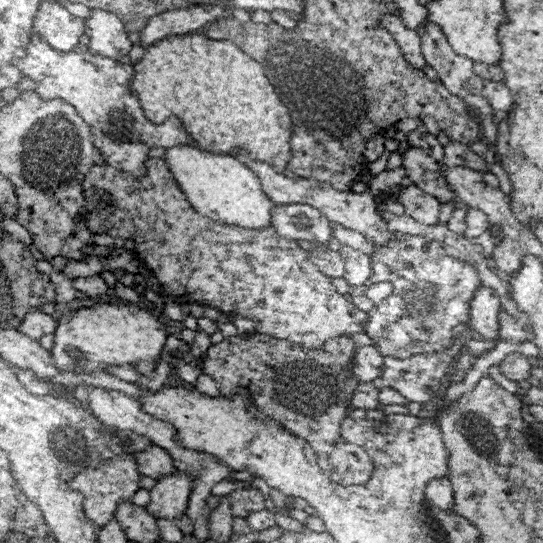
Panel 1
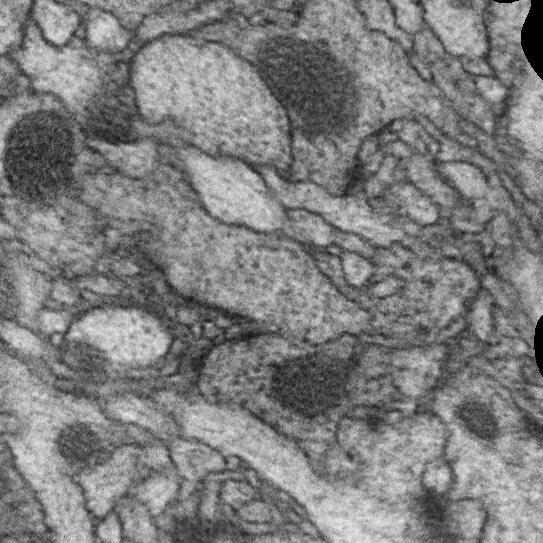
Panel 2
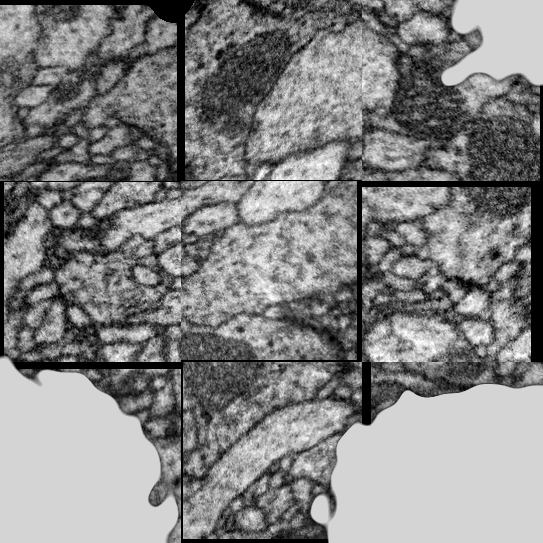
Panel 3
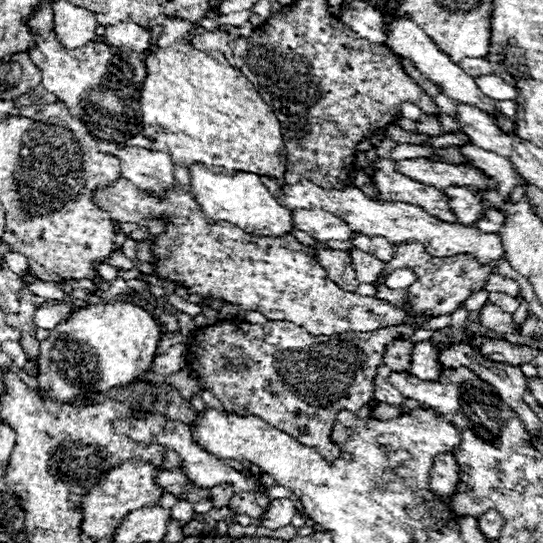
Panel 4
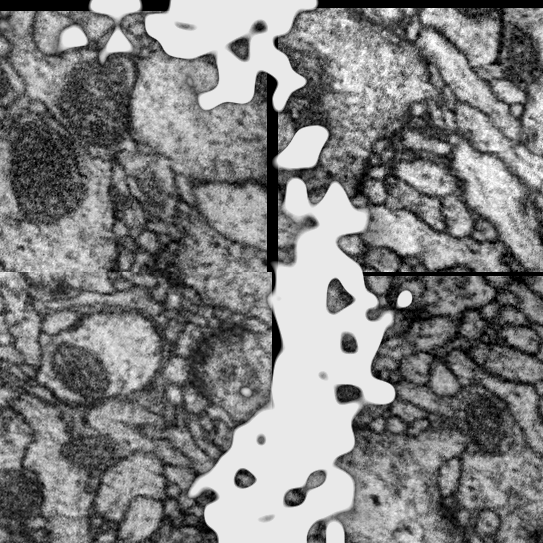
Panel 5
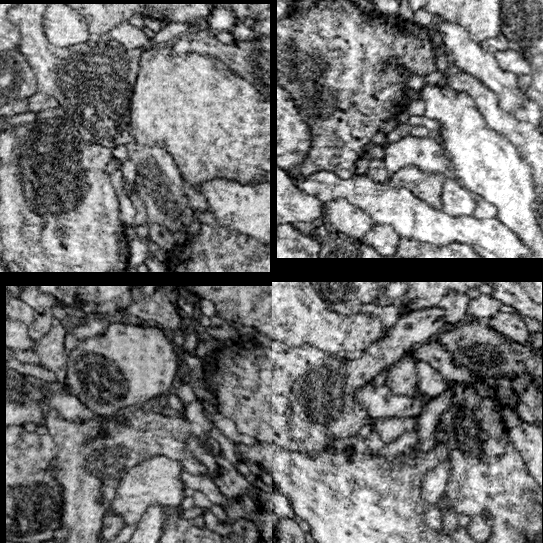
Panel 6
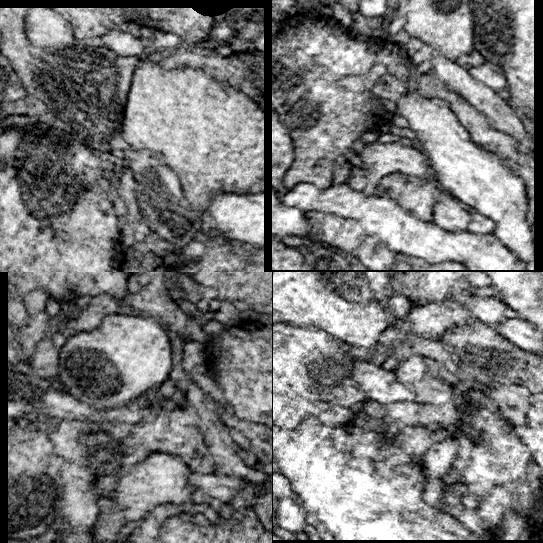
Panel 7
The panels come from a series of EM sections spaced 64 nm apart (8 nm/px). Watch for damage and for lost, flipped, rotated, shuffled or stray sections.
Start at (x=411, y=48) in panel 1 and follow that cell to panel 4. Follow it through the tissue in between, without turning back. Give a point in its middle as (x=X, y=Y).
(x=367, y=23)

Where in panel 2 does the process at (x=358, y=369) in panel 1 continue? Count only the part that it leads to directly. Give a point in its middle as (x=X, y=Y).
(x=377, y=359)

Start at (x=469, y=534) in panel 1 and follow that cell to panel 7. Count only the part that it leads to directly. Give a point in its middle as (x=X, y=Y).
(x=492, y=509)

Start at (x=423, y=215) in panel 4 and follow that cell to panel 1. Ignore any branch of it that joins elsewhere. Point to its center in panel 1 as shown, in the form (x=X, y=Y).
(x=358, y=212)

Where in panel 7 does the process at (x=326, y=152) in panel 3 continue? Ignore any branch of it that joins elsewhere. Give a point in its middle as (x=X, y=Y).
(x=253, y=218)

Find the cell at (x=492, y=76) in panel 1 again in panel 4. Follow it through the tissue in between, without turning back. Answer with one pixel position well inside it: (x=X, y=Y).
(x=475, y=68)

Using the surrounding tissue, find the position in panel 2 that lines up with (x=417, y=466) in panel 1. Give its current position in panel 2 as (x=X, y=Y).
(x=415, y=459)

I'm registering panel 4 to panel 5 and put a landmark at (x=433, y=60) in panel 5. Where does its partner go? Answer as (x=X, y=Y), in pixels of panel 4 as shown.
(x=410, y=58)

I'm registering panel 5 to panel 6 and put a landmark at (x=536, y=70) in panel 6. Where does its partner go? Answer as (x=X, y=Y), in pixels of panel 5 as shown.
(x=533, y=95)

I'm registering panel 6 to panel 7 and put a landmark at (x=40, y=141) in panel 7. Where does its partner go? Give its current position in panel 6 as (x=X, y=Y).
(x=47, y=139)

